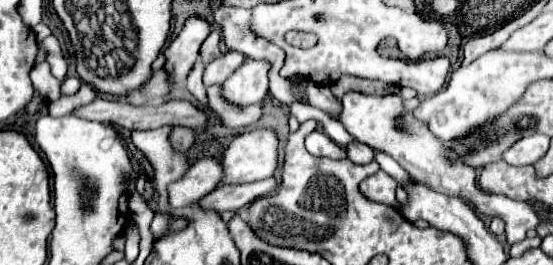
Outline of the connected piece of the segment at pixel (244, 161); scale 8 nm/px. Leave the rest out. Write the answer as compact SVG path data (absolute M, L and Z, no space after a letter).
M253 129L237 135L223 153L225 183L247 183L273 177L279 167L279 135L273 129Z

